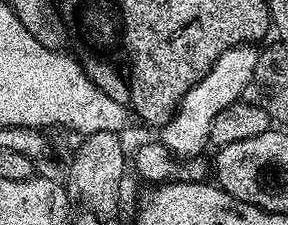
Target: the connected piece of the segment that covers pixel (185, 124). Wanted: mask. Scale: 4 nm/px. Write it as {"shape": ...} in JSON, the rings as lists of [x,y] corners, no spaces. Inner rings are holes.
{"shape":[[[255,46],[231,47],[216,58],[216,64],[185,93],[169,123],[159,132],[159,142],[167,145],[177,156],[196,157],[210,143],[210,125],[226,105],[237,102],[243,96],[250,77],[254,77],[254,65],[258,51]]]}

